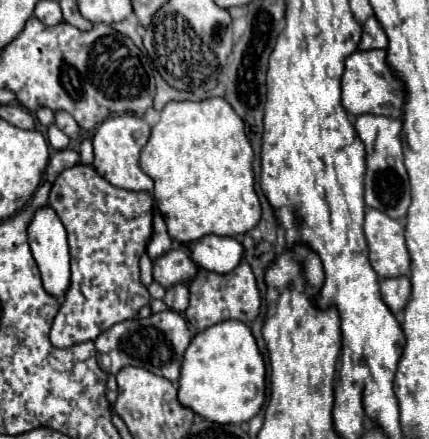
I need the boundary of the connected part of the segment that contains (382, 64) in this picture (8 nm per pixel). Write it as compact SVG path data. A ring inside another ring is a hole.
M358 50L346 60L346 70L342 76L342 104L354 114L382 114L390 118L402 116L404 106L404 86L396 80L386 64L386 50Z

